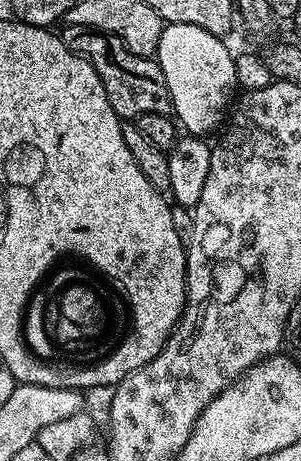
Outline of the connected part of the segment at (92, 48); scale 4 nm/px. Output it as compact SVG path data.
M82 25L65 26L65 31L59 32L60 39L75 55L81 55L98 73L102 81L102 89L106 89L106 97L110 97L110 105L114 113L122 121L134 121L142 113L158 113L159 115L168 115L172 111L172 102L166 89L166 77L162 77L162 69L155 58L147 59L138 57L126 49L126 45L118 37L114 37L105 31L95 31L93 27L83 27Z

